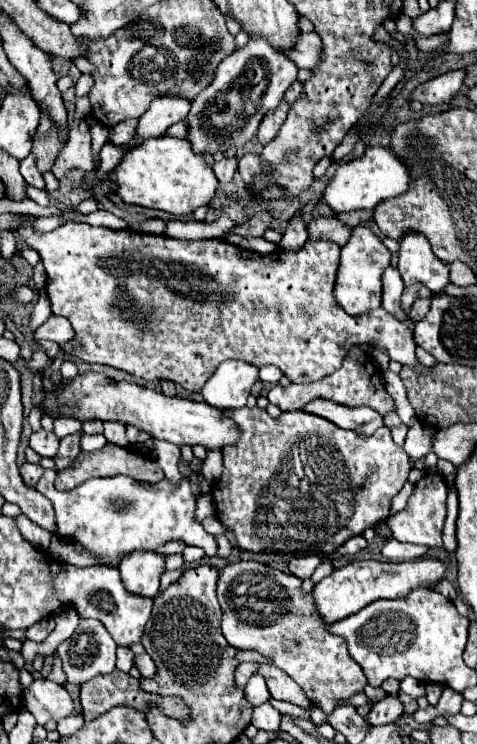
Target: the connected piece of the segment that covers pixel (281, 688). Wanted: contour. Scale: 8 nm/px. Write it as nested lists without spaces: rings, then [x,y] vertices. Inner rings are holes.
[[[261,665],[259,673],[265,677],[269,693],[271,693],[273,699],[287,701],[287,703],[299,705],[303,709],[311,707],[309,699],[305,699],[305,693],[301,693],[301,687],[287,673],[277,669],[275,665]]]

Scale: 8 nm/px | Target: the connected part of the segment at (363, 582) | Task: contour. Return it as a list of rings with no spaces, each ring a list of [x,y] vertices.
[[[425,557],[425,561],[407,561],[407,563],[379,563],[379,561],[351,561],[345,567],[335,569],[331,575],[323,577],[311,591],[315,601],[315,611],[325,623],[333,623],[339,619],[349,617],[351,613],[357,613],[365,605],[377,601],[377,599],[397,599],[409,589],[415,587],[427,587],[431,583],[437,583],[445,577],[445,565],[441,561],[435,561],[431,557]]]

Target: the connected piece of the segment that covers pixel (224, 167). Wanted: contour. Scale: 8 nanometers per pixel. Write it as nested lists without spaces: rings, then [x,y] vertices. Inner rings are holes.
[[[221,159],[221,161],[215,161],[215,165],[213,165],[213,173],[217,175],[217,179],[221,183],[233,181],[235,171],[237,171],[237,161],[235,159]]]

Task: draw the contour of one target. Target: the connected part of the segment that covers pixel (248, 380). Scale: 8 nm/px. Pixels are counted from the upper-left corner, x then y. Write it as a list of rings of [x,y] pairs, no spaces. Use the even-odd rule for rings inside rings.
[[[225,361],[201,389],[205,403],[221,411],[245,407],[249,391],[257,381],[257,371],[257,367],[243,361]]]

